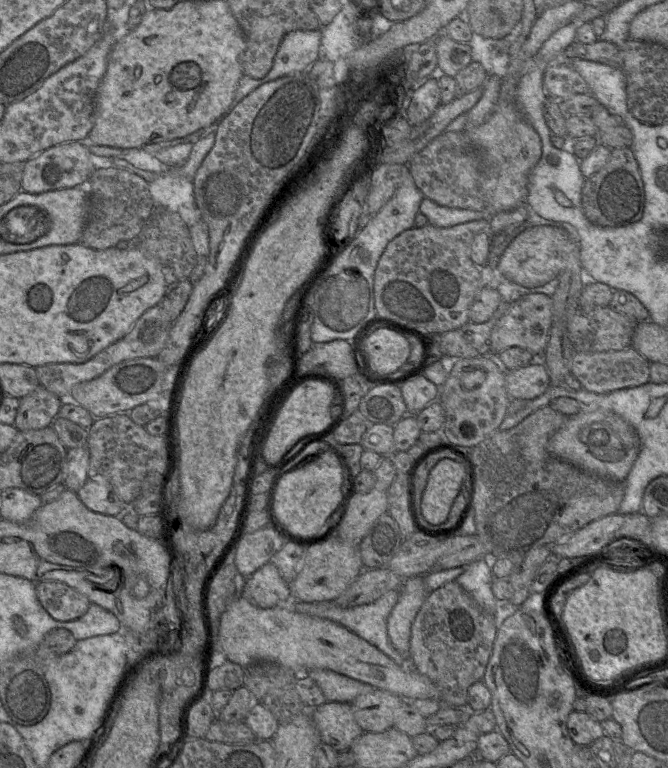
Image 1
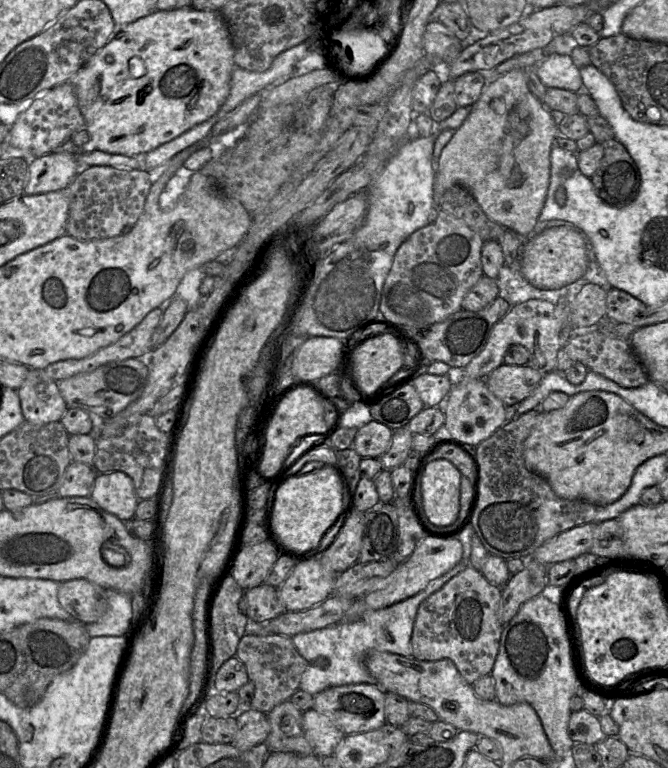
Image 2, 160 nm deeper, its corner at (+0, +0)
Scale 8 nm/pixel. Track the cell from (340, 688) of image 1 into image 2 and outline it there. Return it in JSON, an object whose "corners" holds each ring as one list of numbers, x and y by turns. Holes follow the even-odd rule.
{"corners":[[460,562,444,575,431,581,416,595,389,607,368,611,358,620,340,621,322,629,298,633,292,636,291,639,295,648,307,662,299,689,314,696,330,687,350,684,377,685,376,678,370,674,364,665,366,653,376,650,404,657,411,656,411,636,420,604,468,566,470,566,468,563],[385,629,390,632,391,641,386,640]]}

